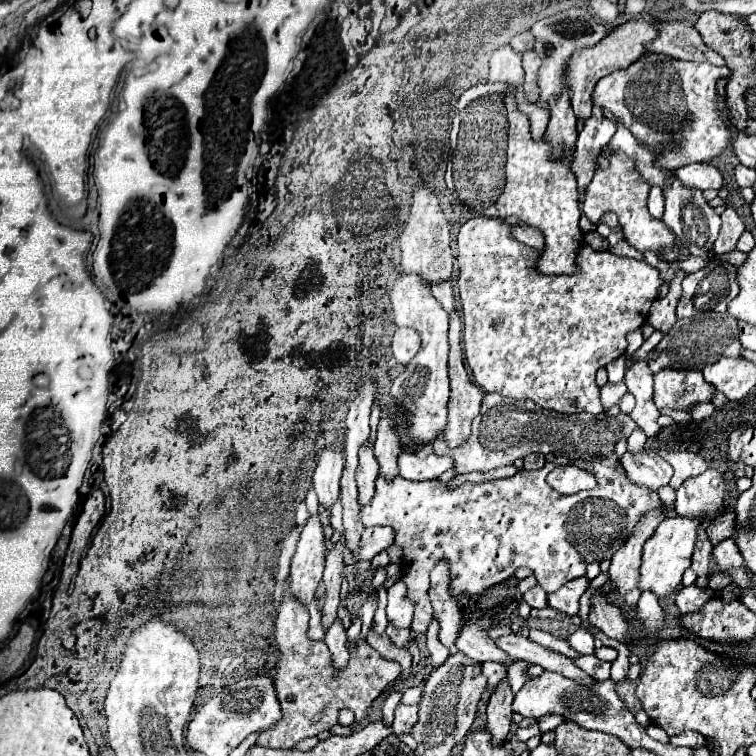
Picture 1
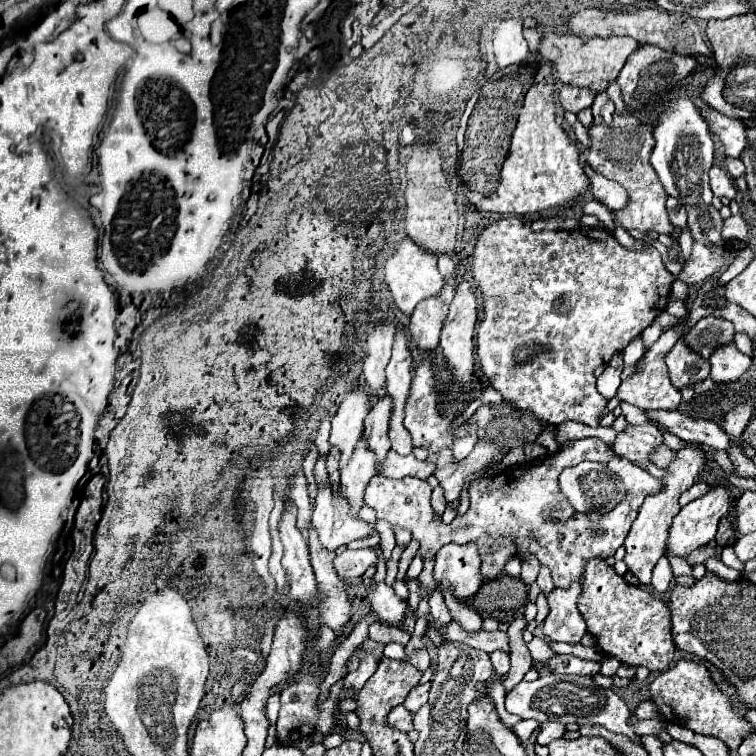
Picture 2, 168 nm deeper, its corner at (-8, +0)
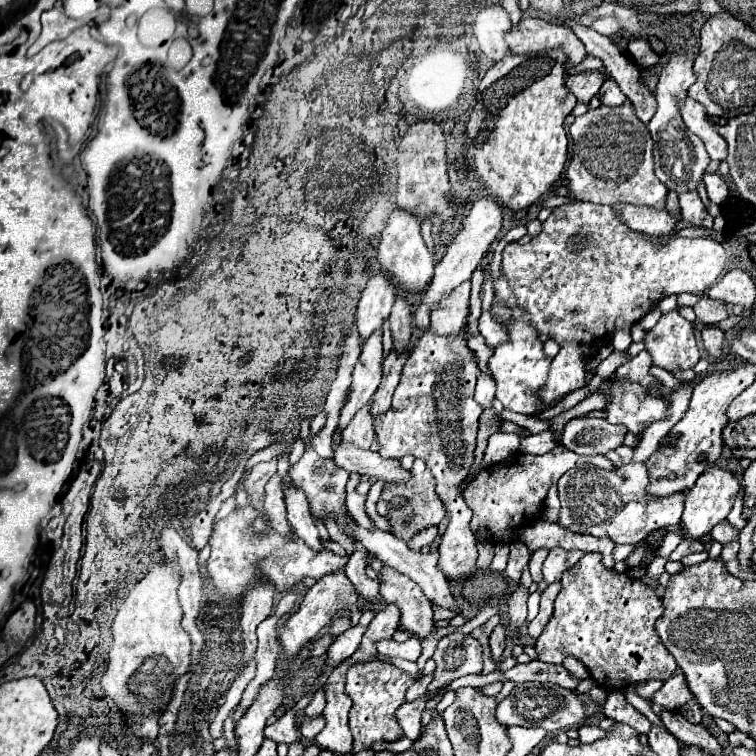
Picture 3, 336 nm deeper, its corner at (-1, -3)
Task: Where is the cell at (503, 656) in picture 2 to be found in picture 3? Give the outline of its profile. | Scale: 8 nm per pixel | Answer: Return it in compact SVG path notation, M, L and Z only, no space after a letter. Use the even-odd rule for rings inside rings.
M496 625L490 635L490 651L492 651L492 659L496 663L502 659L502 653L506 647L506 637L508 637L508 629L504 625Z

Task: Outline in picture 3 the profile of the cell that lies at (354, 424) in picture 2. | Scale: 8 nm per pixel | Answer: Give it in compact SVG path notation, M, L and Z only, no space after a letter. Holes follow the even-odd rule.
M374 333L366 345L362 347L362 353L358 357L358 363L352 371L352 385L350 385L350 393L348 399L340 411L340 421L338 421L338 429L344 431L346 425L352 421L354 413L366 405L374 391L380 385L382 379L382 359L384 359L384 351L382 351L382 333Z

